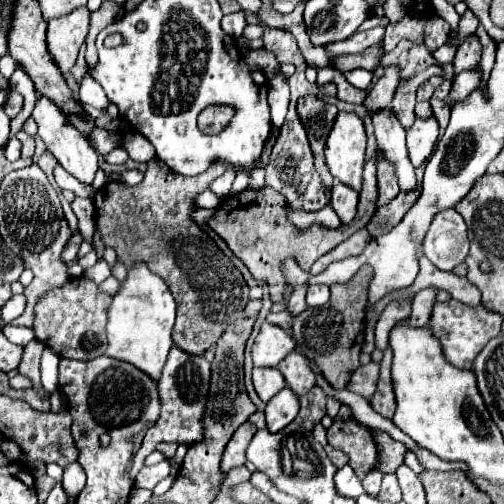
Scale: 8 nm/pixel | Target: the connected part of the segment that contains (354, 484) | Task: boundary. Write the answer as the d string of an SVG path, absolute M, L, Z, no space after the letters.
M350 465L338 469L338 473L336 473L336 489L338 489L340 495L352 497L352 499L356 499L362 493L360 479L356 477L356 473L354 473L354 469Z

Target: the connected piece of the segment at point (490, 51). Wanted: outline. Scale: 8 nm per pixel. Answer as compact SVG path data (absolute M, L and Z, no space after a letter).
M482 25L476 29L476 35L478 35L480 45L482 45L482 57L480 57L480 65L478 65L480 67L480 87L478 89L484 91L488 75L490 75L495 62L496 43L491 37L488 37L488 33L484 31Z

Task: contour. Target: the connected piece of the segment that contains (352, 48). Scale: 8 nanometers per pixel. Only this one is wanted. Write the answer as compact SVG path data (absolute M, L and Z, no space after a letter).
M374 27L374 29L368 29L368 31L362 31L362 33L356 33L344 41L338 41L338 43L330 43L326 45L326 51L330 57L338 57L338 55L348 55L348 53L360 53L376 43L380 43L384 37L384 27Z

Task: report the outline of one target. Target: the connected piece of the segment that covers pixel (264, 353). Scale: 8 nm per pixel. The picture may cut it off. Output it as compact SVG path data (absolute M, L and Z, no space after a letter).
M264 323L252 345L254 367L276 367L294 349L294 345L294 339L284 329Z

